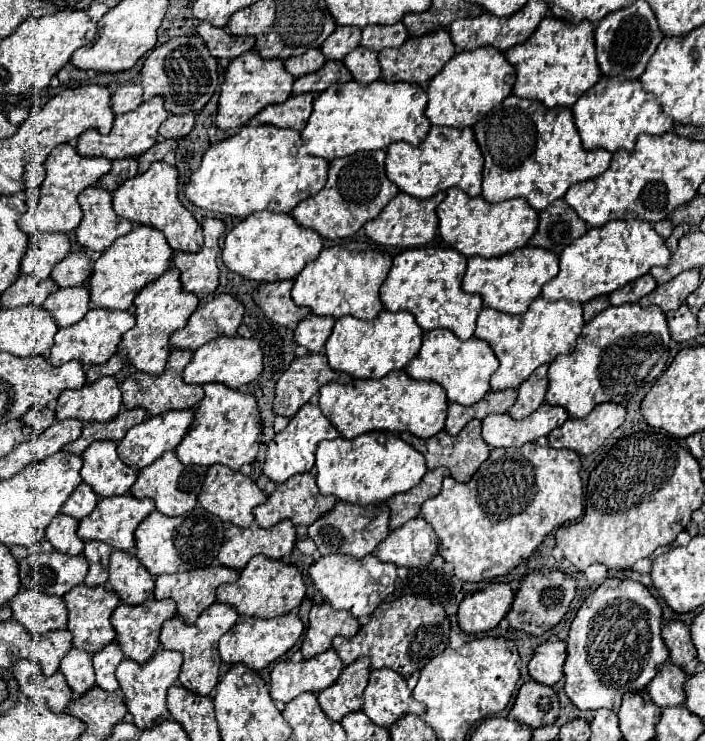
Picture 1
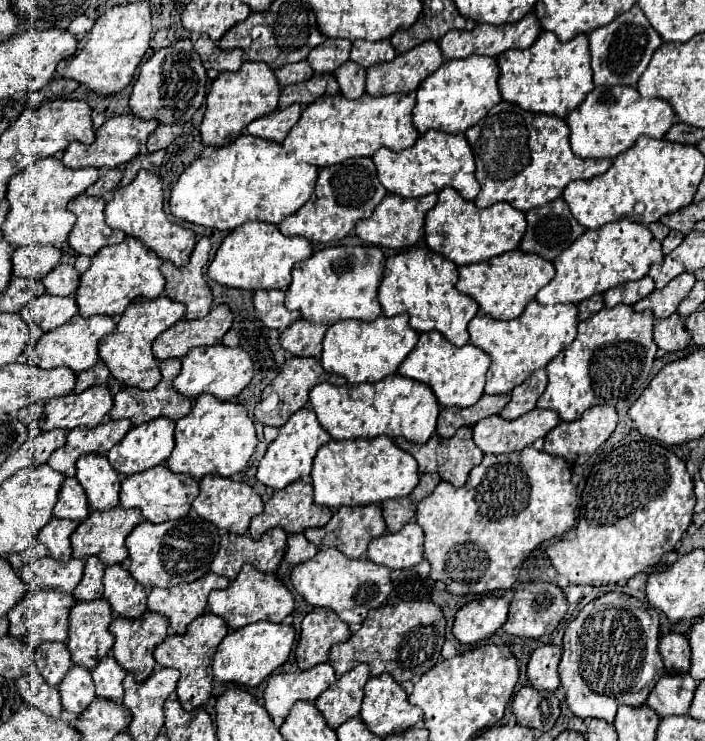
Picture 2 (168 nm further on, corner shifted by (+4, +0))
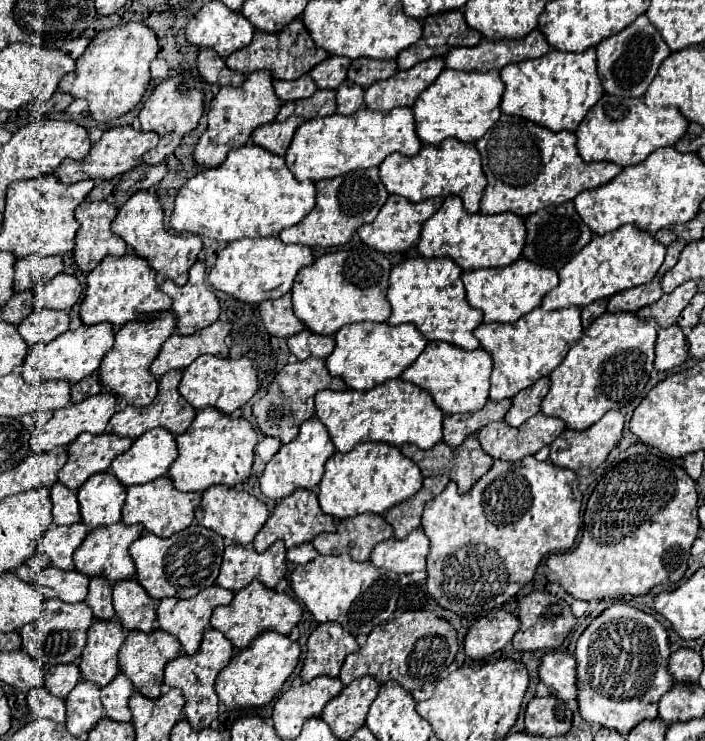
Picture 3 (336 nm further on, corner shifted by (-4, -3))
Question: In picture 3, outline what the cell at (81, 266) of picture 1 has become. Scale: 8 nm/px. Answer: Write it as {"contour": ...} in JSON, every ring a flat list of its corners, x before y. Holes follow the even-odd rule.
{"contour":[[61,272,45,284,43,304,45,308,53,308,53,310,71,310,73,304,79,302,81,294,83,294,83,286,77,280,77,276]]}

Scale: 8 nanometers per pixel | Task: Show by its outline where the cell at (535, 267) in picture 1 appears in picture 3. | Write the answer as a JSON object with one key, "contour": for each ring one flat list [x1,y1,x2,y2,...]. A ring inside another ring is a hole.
{"contour":[[519,258,517,262,505,268,487,268,487,270,469,270,461,274,465,284,467,302,473,308,483,310,483,322,517,322,521,316,537,308,543,296,559,284,557,272,553,268,545,268,541,264,533,264,531,260]]}

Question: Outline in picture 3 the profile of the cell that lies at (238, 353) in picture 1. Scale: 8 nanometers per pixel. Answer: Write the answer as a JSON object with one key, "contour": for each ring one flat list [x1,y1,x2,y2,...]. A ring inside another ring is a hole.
{"contour":[[199,356,191,366,185,368,183,380,179,384,181,396,195,408,203,410,205,406,213,406,225,414,245,406,257,392,257,372,249,358,217,358,217,356]]}

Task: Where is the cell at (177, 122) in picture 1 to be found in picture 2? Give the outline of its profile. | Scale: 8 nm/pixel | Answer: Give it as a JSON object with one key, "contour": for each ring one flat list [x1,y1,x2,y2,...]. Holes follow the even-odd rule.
{"contour":[[159,125,147,139,147,151,159,151,165,149,173,143,175,137,181,135,181,127,179,125]]}

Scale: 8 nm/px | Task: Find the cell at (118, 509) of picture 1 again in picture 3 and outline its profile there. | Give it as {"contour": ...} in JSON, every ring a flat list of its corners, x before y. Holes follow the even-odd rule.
{"contour":[[111,524,111,526,99,526,93,528,87,538,81,542,81,546,75,552,75,570,81,570,83,574,89,576,105,576,109,582,117,582,123,578,133,578,135,576,135,564,129,554,129,544,137,540,143,534,141,524]]}

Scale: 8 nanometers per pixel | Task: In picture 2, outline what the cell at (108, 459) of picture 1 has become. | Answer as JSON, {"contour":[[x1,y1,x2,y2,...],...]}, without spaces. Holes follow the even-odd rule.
{"contour":[[85,455,77,461,77,481,85,489,91,511,109,511,119,505,121,475,111,469,107,457]]}

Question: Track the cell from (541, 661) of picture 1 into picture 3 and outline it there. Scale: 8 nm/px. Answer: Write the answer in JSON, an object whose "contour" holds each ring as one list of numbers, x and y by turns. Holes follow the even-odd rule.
{"contour":[[563,652,545,654,539,666,539,678,549,688,549,694,561,700,577,698,575,656,563,654]]}

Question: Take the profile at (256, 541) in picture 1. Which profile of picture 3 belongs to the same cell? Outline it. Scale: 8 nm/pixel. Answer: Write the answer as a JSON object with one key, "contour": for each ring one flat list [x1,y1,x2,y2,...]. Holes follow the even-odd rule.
{"contour":[[277,540,263,554,259,554,253,548,229,544,223,554,223,564,217,584,231,592,245,588,253,580,263,582,267,588,275,588,287,570,285,550,287,548,281,540]]}

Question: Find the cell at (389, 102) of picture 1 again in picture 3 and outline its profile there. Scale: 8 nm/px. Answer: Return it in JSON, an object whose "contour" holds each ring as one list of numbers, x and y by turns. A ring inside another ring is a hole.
{"contour":[[399,106,389,112,361,108,349,116,331,114,305,120,295,132,295,138,285,154,285,162,289,166,289,172,299,182,317,184,323,178,335,178,357,168,379,166,393,152,415,156,421,146,423,144,415,132,413,110,409,106]]}

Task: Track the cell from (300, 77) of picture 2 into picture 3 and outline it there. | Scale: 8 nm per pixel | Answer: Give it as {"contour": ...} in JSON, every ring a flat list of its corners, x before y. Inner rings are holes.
{"contour":[[309,74,297,78,297,80,273,80,273,88,277,92,277,96,287,102,287,100,301,100,301,98,309,98,315,94,317,86,311,80]]}

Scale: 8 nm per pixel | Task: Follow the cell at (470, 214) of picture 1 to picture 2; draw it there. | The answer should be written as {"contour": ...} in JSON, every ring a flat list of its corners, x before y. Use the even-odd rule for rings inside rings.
{"contour":[[445,187,439,191,437,205,425,215,423,233,429,249,449,257,455,265,467,265,517,249,525,227,525,215,511,205,497,203,487,209,477,209,473,201,469,203,455,189]]}

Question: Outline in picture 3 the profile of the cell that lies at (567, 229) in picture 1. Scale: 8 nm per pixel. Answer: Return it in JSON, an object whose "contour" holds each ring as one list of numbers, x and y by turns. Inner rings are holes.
{"contour":[[573,202,543,208,531,216,527,216,525,226,527,226,527,244,523,248,523,258,531,260,535,264,553,268,553,270,563,268,563,264,569,262,593,236,593,232,579,218]]}

